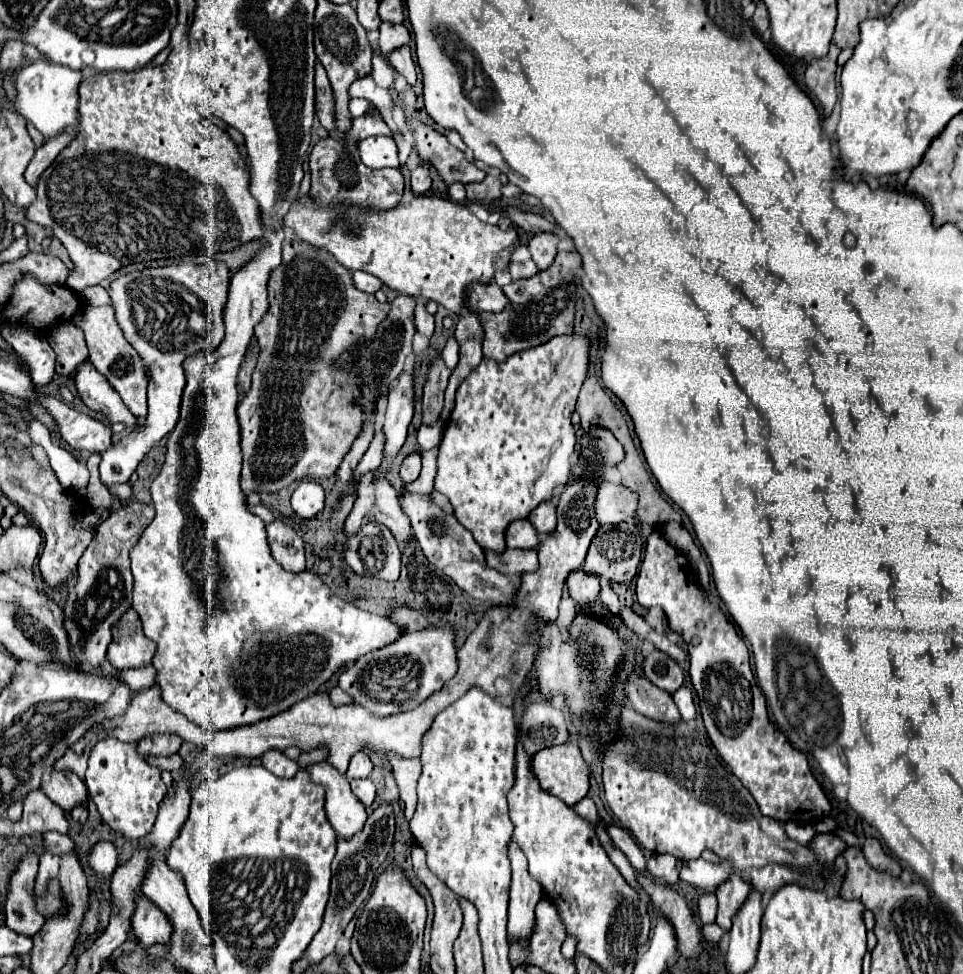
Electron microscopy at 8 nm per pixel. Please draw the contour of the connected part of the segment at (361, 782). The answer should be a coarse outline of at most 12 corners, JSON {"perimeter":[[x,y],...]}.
{"perimeter":[[370,779],[350,781],[354,795],[370,807],[376,795]]}

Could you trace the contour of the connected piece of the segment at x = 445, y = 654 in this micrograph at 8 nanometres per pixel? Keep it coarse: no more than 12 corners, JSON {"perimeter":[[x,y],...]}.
{"perimeter":[[430,623],[362,655],[338,687],[404,713],[458,669],[456,627]]}

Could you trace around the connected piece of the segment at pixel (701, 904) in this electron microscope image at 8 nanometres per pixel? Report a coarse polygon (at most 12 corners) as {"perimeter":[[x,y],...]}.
{"perimeter":[[702,893],[698,899],[698,917],[702,923],[714,923],[716,897]]}

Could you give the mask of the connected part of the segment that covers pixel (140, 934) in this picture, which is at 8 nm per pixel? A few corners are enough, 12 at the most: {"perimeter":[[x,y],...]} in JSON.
{"perimeter":[[144,895],[132,917],[140,949],[168,945],[172,927]]}

